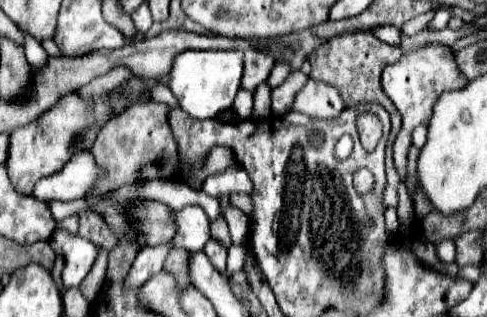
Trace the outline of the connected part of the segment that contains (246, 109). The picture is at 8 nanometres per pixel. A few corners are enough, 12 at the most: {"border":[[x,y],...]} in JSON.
{"border":[[240,89],[234,111],[240,119],[252,115],[252,93]]}

